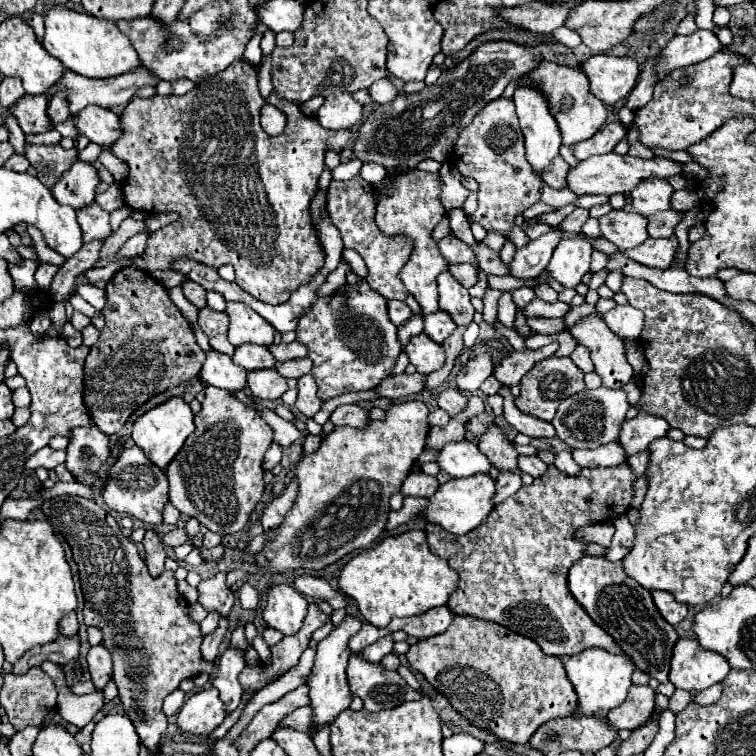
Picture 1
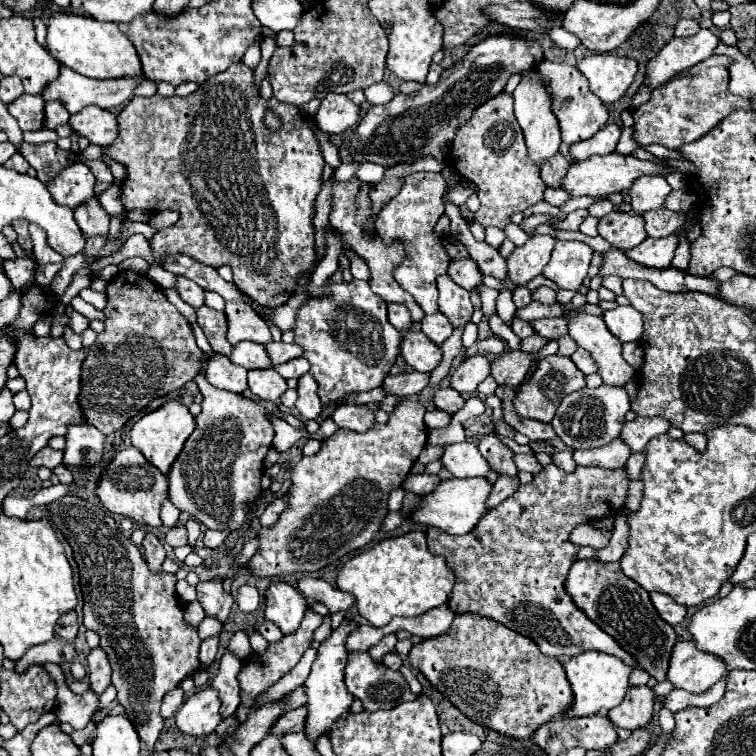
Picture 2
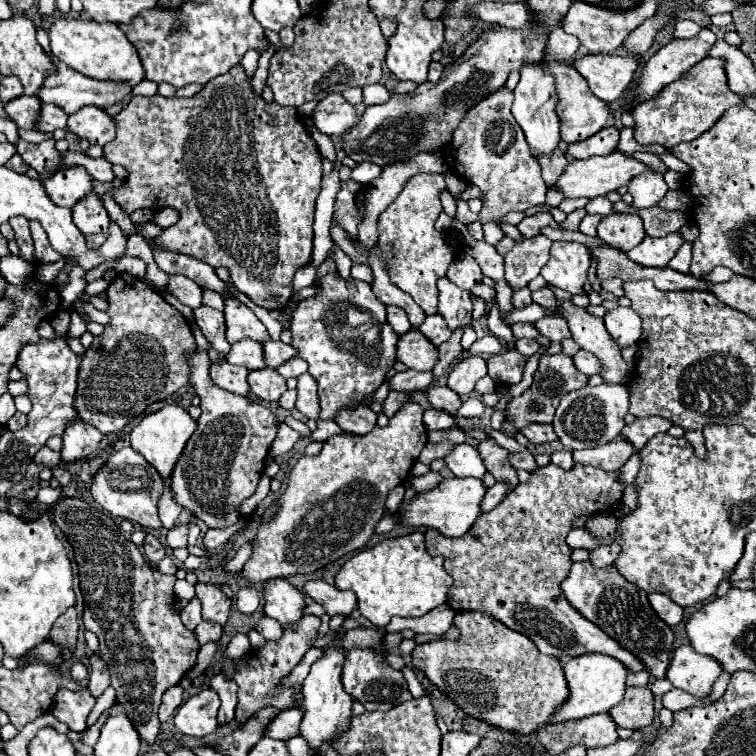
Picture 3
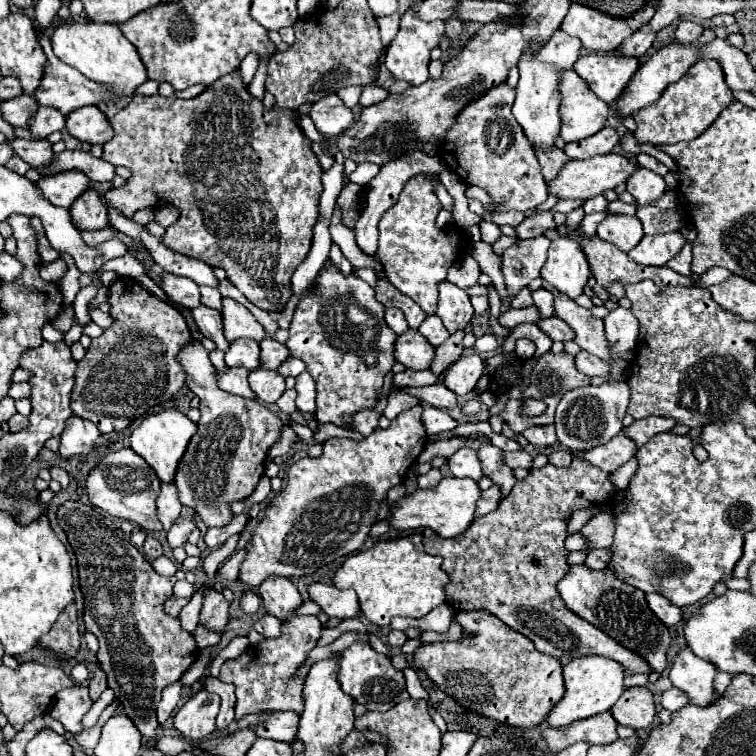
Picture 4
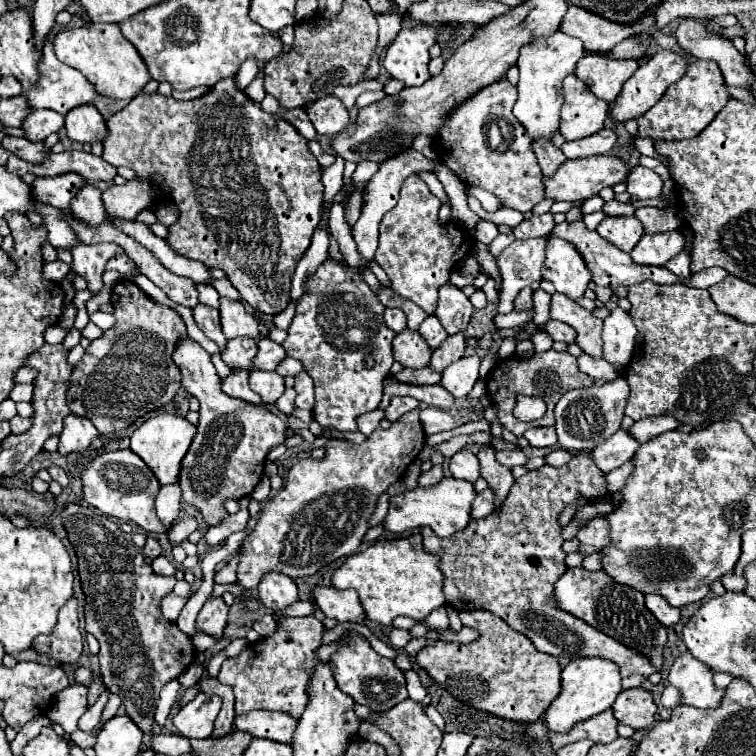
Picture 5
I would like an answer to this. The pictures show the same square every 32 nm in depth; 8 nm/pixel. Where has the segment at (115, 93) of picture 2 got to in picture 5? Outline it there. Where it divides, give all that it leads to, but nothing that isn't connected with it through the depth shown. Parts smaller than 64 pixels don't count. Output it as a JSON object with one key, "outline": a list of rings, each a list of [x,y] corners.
{"outline":[[[48,38],[44,40],[42,52],[44,52],[44,58],[40,62],[40,82],[32,90],[22,92],[28,98],[30,106],[34,106],[34,108],[52,108],[52,110],[56,110],[60,114],[66,114],[76,106],[92,104],[96,98],[102,98],[102,94],[96,90],[96,86],[92,82],[86,82],[86,78],[78,70],[62,64],[56,58],[56,54],[52,50],[52,42]]]}

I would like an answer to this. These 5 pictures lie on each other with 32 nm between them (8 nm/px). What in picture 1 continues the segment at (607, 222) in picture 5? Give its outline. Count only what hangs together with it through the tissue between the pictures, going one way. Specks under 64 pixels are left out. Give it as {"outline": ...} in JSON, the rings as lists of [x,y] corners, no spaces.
{"outline":[[[612,210],[600,218],[600,230],[602,236],[620,250],[636,248],[648,238],[648,218],[638,212]]]}

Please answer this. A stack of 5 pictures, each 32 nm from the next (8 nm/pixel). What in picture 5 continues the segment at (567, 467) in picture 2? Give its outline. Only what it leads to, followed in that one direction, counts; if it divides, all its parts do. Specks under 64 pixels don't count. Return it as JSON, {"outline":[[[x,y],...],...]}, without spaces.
{"outline":[[[552,450],[548,456],[546,456],[546,464],[550,466],[564,466],[568,462],[568,450]]]}

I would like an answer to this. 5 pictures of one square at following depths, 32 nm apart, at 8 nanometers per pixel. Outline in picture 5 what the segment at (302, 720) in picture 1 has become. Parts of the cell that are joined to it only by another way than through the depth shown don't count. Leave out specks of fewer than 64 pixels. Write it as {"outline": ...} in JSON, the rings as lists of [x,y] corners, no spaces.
{"outline":[[[254,710],[234,718],[238,730],[248,730],[258,738],[270,738],[276,742],[292,742],[296,730],[296,718],[286,712],[264,712]]]}

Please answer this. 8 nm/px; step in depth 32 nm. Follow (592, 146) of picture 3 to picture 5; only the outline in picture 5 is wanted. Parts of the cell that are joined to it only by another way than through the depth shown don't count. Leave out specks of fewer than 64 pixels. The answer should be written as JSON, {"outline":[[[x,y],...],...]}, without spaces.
{"outline":[[[604,128],[590,138],[564,142],[564,146],[560,150],[566,154],[566,158],[588,158],[588,156],[598,156],[598,154],[610,152],[614,144],[616,144],[614,130]]]}

